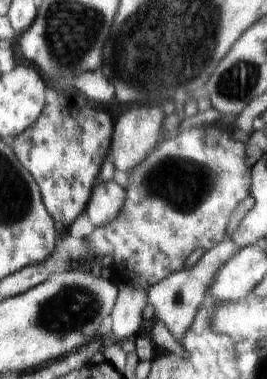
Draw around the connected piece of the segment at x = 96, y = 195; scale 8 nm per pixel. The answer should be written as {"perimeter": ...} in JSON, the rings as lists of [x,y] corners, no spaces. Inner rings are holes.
{"perimeter":[[[114,179],[105,183],[97,182],[91,194],[91,204],[87,206],[88,218],[95,227],[105,227],[117,220],[124,203],[125,190]]]}

